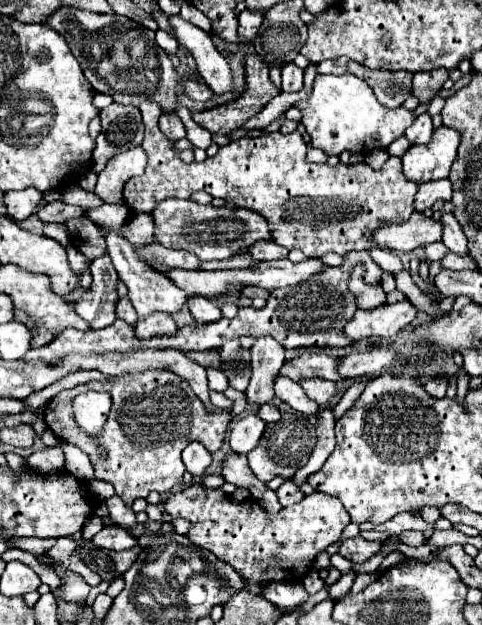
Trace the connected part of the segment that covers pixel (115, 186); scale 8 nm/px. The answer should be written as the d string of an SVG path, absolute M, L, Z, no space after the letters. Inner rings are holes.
M130 148L128 152L110 158L106 168L98 174L98 184L94 194L106 204L122 202L124 184L130 178L140 176L144 168L146 168L146 154L142 148Z

